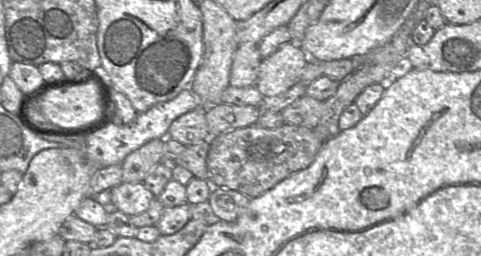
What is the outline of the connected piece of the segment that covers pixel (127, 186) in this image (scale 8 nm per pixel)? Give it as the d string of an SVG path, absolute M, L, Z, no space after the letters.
M143 182L121 183L111 188L111 208L128 216L145 212L154 198Z

